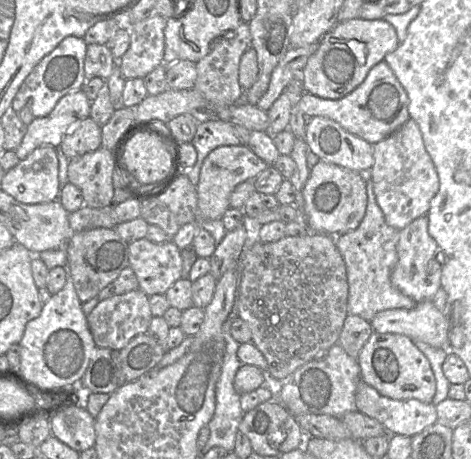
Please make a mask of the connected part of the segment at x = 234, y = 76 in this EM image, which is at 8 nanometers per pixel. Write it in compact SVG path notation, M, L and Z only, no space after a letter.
M246 22L216 38L208 53L196 63L197 79L194 88L216 106L230 106L242 101L245 91L239 83L240 60L250 47L251 33Z

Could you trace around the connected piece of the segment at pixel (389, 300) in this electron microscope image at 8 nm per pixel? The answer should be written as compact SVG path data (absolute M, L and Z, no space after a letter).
M367 181L367 207L360 225L353 231L335 237L336 246L342 255L349 286L348 314L360 316L371 322L374 316L388 309L412 309L416 302L402 294L391 284L391 273L397 263L397 244L400 231L389 226L379 207L372 181Z

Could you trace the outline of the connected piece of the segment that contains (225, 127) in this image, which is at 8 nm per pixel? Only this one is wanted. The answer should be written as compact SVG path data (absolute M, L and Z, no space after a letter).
M222 120L198 123L192 144L196 150L197 159L191 169L186 170L185 173L194 186L199 182L203 161L211 151L221 146L242 145L235 135L234 125Z

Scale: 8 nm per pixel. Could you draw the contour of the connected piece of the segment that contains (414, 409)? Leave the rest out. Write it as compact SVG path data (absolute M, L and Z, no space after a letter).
M362 379L357 385L355 400L357 411L381 422L390 435L413 437L438 420L433 403L383 396Z

